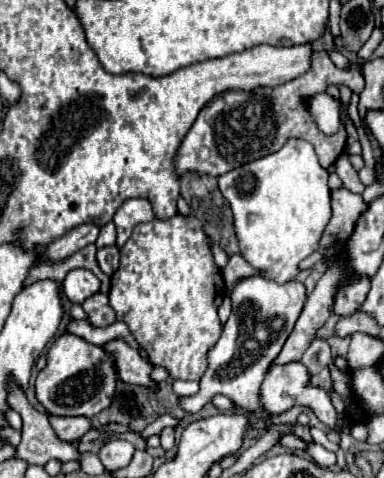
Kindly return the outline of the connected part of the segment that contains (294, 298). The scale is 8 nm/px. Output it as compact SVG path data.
M253 275L237 281L229 291L229 299L233 303L233 311L223 325L221 339L209 353L209 367L201 377L201 387L207 387L207 391L199 391L191 397L181 397L179 405L185 413L195 415L215 395L225 395L243 411L251 411L253 417L271 421L271 415L259 401L259 389L269 365L273 363L273 357L277 357L277 353L281 351L281 345L287 341L297 317L303 311L307 299L305 285L299 281L279 285L265 277Z

